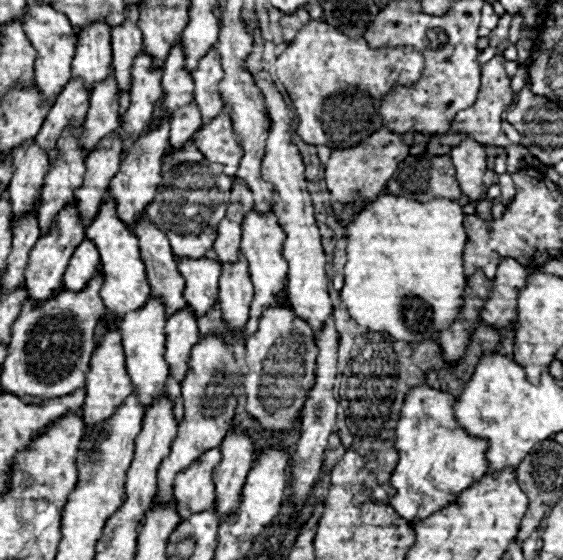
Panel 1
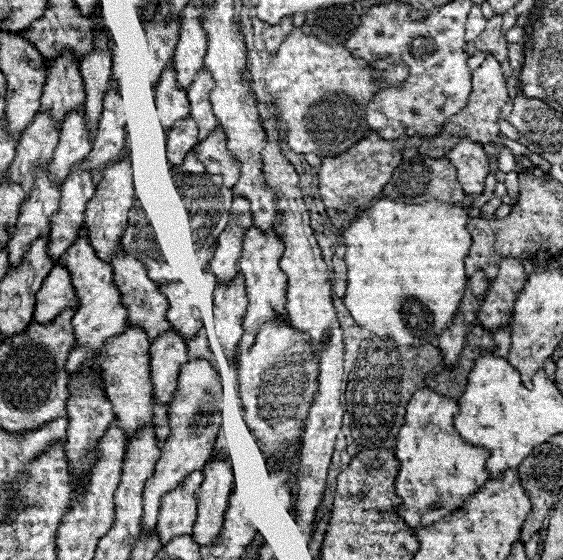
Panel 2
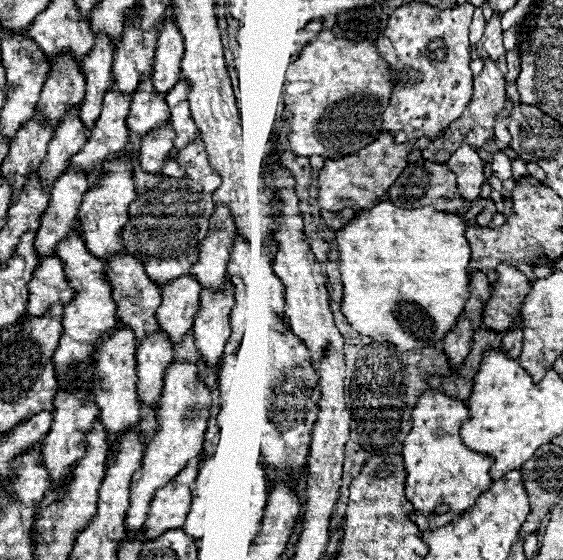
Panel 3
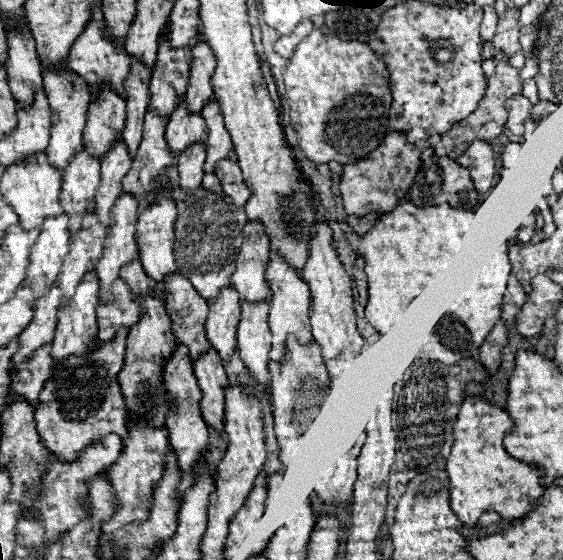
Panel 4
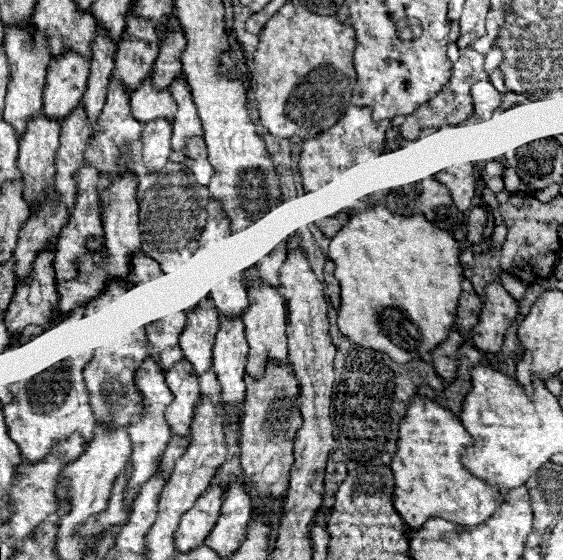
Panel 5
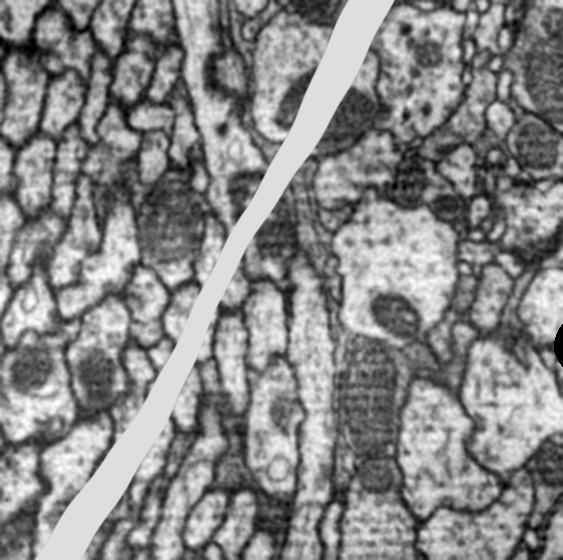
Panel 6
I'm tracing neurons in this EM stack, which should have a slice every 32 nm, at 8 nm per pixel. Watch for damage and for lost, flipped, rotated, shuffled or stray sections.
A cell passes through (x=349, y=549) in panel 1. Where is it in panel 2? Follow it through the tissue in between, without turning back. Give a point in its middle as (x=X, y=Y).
(x=368, y=550)

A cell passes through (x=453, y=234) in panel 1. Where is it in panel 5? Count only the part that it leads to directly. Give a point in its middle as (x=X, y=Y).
(x=399, y=274)

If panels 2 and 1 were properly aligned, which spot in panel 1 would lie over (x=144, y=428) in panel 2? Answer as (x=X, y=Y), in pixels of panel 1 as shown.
(x=160, y=406)

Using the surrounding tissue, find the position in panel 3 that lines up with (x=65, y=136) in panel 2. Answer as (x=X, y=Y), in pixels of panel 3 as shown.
(x=61, y=129)

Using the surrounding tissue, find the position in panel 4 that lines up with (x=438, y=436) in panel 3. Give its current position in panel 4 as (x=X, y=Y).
(x=481, y=446)

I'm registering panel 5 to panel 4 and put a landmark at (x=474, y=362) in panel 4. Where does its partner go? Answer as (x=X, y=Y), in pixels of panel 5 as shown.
(x=429, y=369)

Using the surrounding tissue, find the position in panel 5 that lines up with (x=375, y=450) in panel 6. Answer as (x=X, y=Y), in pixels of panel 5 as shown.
(x=369, y=455)

